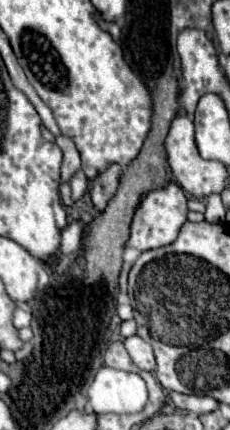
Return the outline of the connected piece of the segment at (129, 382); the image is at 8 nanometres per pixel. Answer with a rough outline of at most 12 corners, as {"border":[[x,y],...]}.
{"border":[[101,367],[91,409],[139,413],[147,403],[137,373]]}

